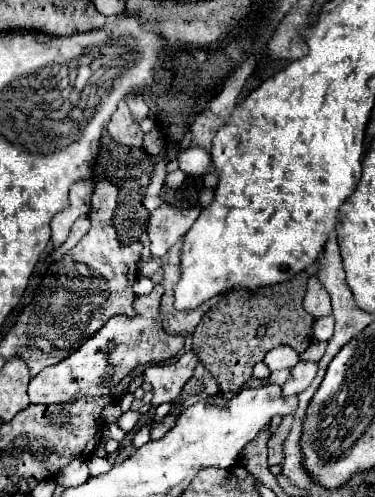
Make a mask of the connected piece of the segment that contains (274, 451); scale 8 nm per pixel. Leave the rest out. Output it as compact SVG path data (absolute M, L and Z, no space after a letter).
M284 422L268 440L268 464L280 464L282 460L282 440L288 432L288 422Z

